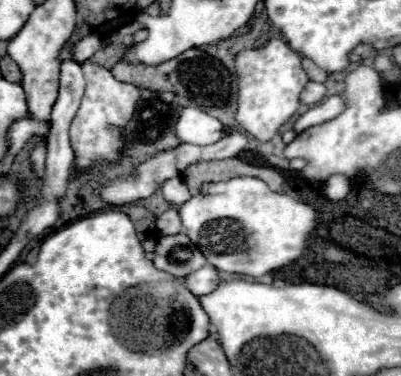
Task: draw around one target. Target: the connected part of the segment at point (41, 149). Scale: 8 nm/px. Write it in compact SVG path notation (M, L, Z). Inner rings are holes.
M43 141L35 143L33 153L31 153L31 161L33 161L33 167L37 169L39 175L43 175L43 171L45 171L45 155L47 155L47 151L45 151L45 143L43 143Z

